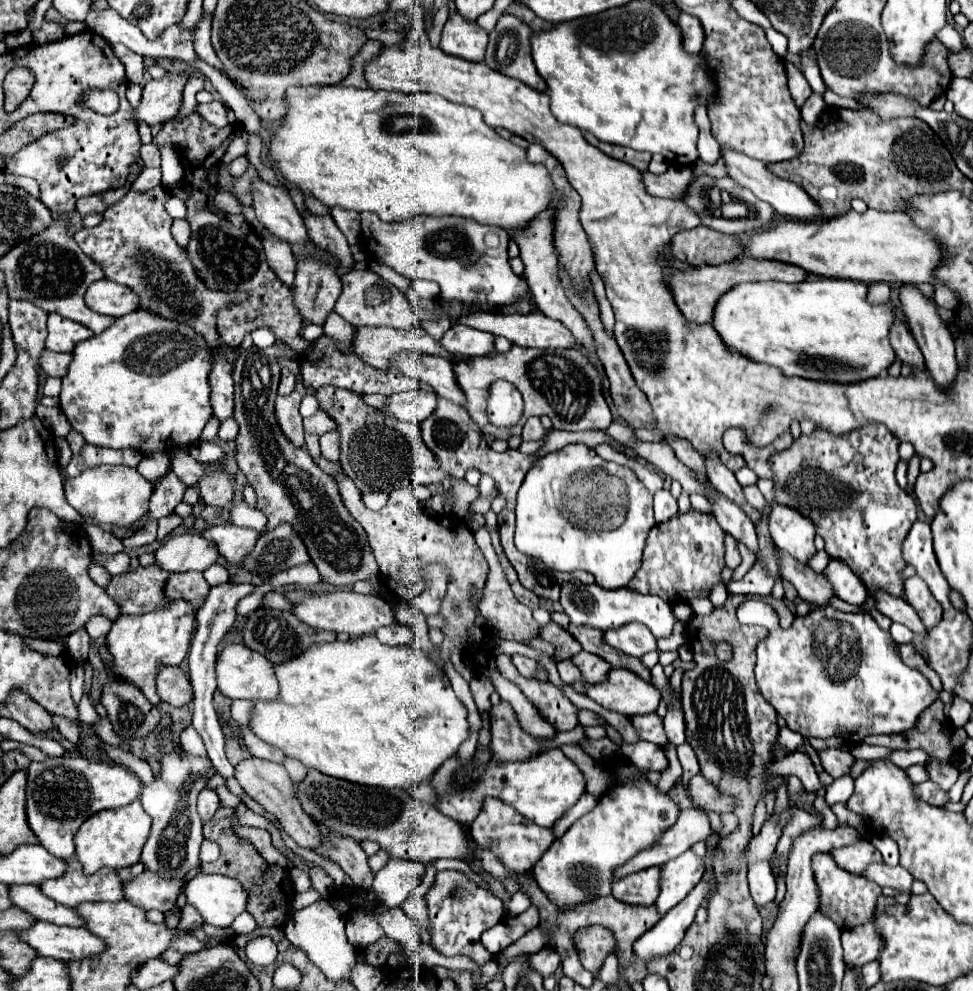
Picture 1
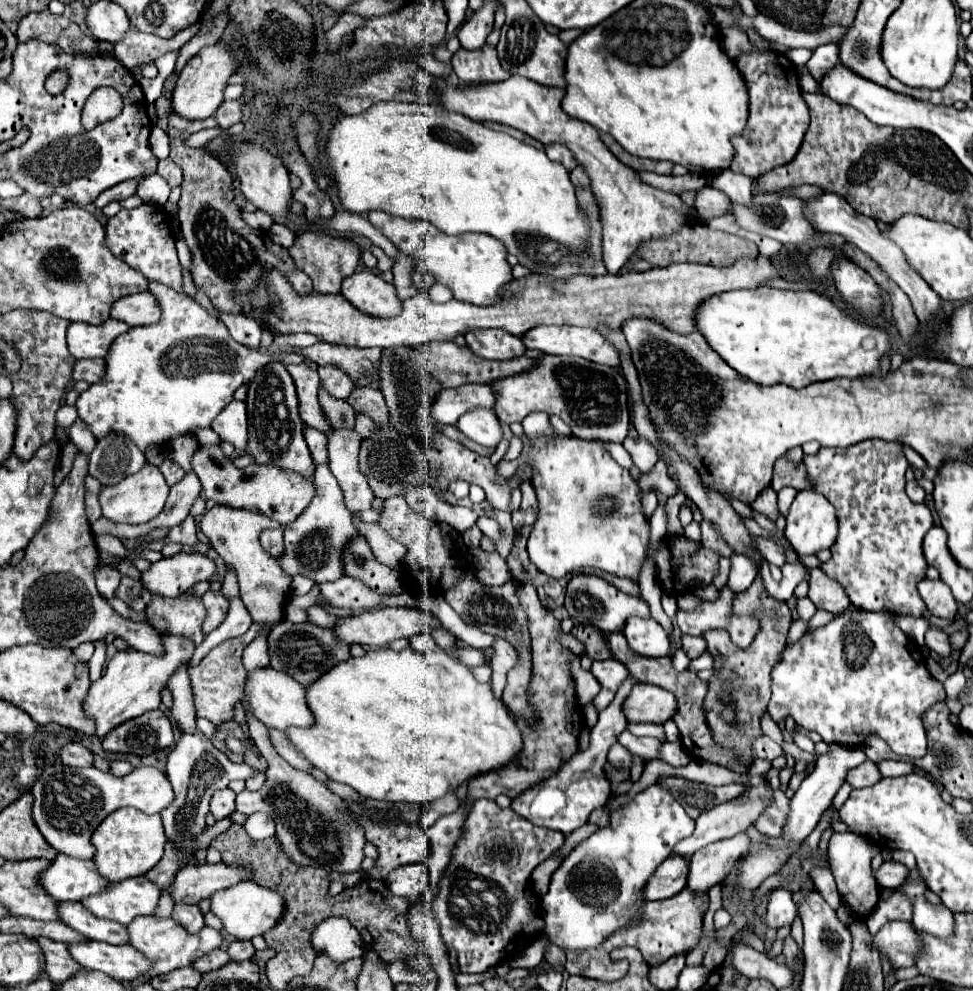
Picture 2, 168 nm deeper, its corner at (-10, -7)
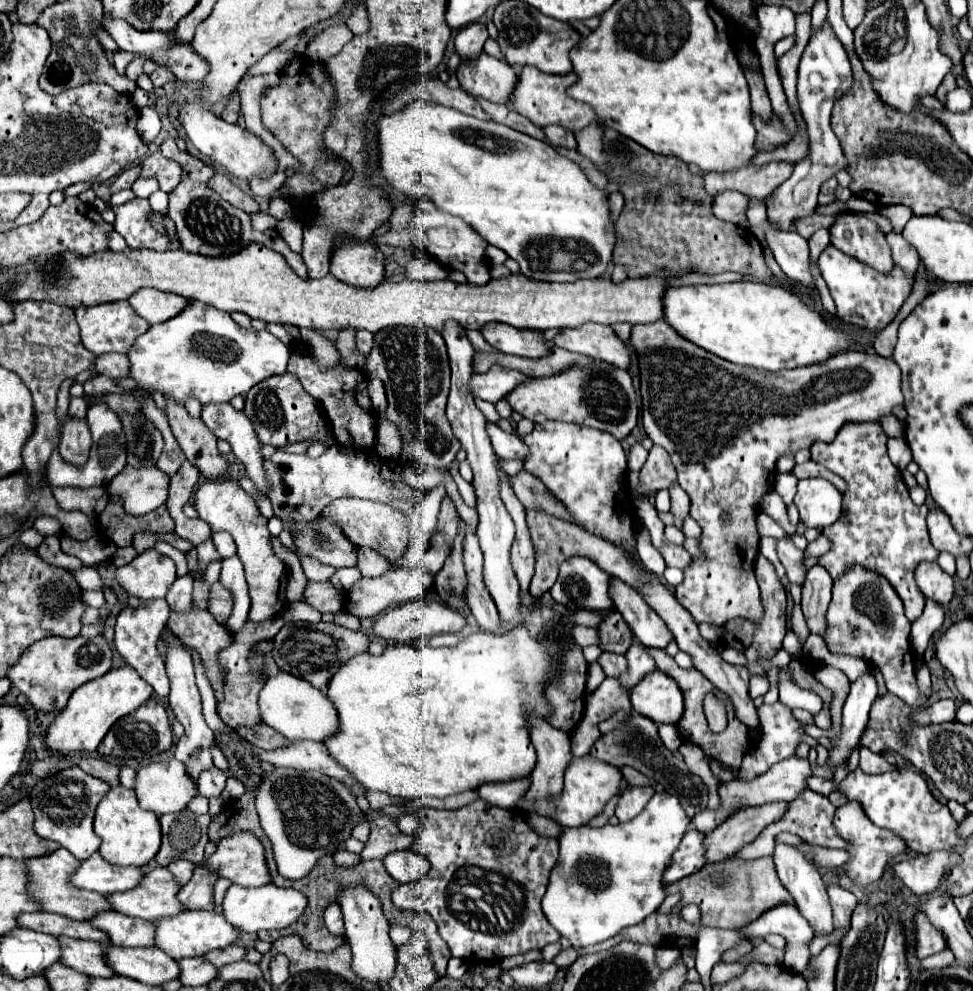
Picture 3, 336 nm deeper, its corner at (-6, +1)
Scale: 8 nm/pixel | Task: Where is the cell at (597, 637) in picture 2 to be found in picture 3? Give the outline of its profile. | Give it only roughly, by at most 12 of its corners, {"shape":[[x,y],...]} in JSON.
{"shape":[[610,611],[598,625],[602,651],[628,651],[634,639],[622,615]]}

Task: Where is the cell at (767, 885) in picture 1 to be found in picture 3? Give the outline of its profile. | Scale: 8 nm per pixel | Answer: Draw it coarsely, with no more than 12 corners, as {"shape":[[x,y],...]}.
{"shape":[[794,907],[764,911],[742,933],[786,937],[784,965],[802,971],[810,959],[810,925]]}

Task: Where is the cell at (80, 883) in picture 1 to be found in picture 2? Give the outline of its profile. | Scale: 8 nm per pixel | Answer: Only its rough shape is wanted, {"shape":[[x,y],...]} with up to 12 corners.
{"shape":[[146,877],[82,899],[96,917],[130,925],[154,915],[160,887]]}

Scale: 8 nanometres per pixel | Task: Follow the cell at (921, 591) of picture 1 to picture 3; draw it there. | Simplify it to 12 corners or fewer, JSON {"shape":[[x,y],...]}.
{"shape":[[936,561],[914,571],[918,589],[940,605],[954,597],[954,579]]}

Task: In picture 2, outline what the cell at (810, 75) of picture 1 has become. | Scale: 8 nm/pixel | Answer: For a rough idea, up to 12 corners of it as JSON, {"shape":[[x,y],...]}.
{"shape":[[828,43],[812,53],[808,71],[820,81],[838,63],[838,43]]}

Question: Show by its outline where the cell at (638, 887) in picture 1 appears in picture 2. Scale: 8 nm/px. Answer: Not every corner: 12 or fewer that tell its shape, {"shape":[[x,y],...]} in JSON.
{"shape":[[670,855],[648,881],[646,899],[658,901],[686,887],[682,855]]}

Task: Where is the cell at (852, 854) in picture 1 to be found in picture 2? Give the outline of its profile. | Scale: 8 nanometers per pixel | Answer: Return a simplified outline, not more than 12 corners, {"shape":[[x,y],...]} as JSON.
{"shape":[[886,861],[876,871],[876,881],[886,889],[898,889],[908,867]]}

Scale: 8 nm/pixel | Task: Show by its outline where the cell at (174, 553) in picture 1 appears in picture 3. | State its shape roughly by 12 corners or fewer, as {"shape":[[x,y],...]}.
{"shape":[[154,549],[118,567],[120,585],[138,599],[160,599],[176,563]]}

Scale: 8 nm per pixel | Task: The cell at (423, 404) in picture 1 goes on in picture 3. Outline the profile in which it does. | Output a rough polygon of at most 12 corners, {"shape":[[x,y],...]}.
{"shape":[[494,365],[474,373],[468,389],[474,397],[498,403],[526,375]]}

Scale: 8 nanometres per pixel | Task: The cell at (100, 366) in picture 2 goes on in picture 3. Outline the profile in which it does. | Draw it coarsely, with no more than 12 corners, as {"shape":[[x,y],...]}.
{"shape":[[124,353],[98,355],[96,373],[128,377]]}

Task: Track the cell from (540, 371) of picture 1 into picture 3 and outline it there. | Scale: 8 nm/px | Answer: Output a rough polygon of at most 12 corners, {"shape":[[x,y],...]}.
{"shape":[[600,359],[530,377],[506,395],[536,423],[618,441],[638,423],[628,371]]}

